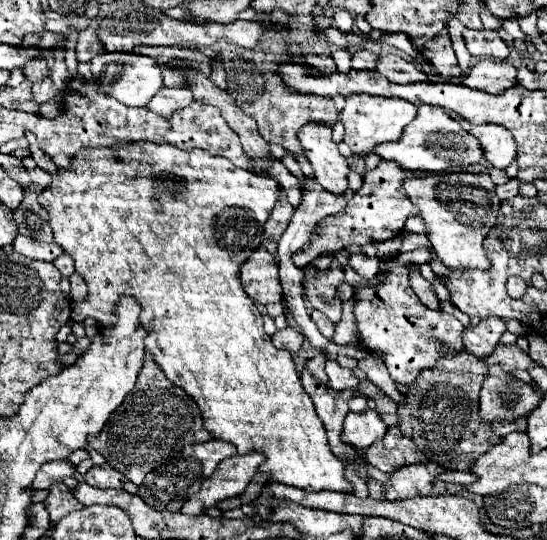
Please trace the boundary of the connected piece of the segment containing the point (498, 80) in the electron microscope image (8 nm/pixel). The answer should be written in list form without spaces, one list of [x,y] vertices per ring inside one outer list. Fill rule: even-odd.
[[[481,60],[477,66],[471,68],[469,76],[461,78],[461,84],[497,96],[517,84],[517,70],[505,60]]]

